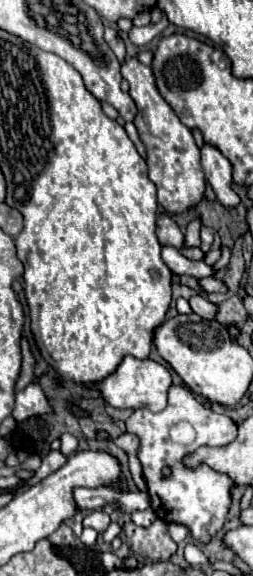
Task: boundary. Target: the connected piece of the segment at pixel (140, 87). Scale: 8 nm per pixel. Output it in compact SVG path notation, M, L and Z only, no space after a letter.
M130 58L128 62L122 64L122 76L128 80L130 96L134 98L134 102L138 106L138 116L136 116L134 124L138 128L142 142L146 144L148 178L158 188L158 204L168 214L182 212L182 210L194 206L204 196L206 180L204 180L204 172L200 166L200 148L198 148L190 128L186 128L178 120L178 116L174 114L170 104L166 104L166 100L162 100L156 84L154 84L154 74L152 74L150 66L142 64L138 58Z

